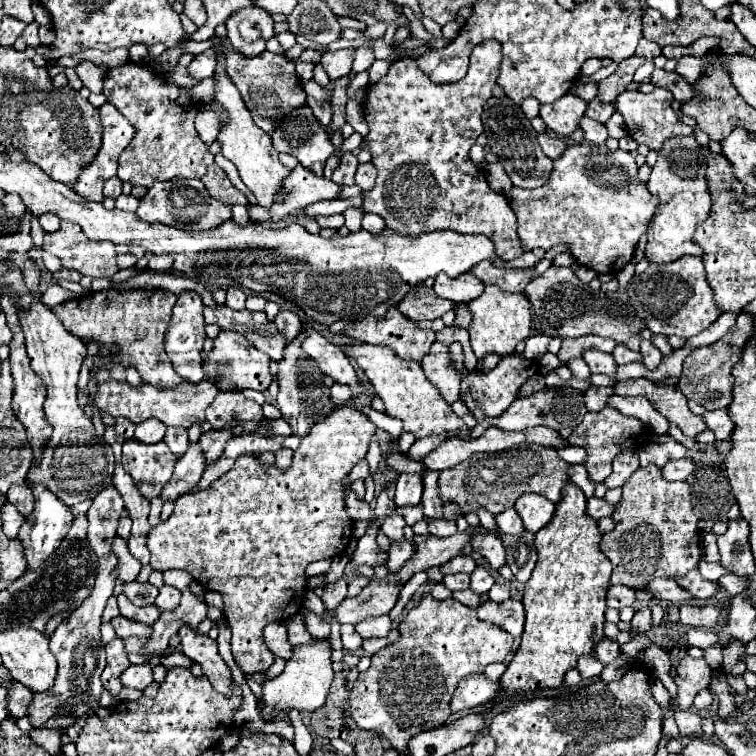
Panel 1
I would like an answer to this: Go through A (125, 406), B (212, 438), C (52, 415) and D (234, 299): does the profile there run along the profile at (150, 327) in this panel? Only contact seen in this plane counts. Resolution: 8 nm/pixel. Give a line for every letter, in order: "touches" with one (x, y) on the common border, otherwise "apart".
A: touches (163, 389)
B: apart
C: touches (64, 326)
D: apart

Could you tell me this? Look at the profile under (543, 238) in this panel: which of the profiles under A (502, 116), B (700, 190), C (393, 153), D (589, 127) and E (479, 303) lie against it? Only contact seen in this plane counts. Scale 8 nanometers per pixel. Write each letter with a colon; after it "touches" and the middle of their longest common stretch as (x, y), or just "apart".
A: touches (538, 186)
B: touches (655, 205)
C: touches (517, 223)
D: touches (593, 144)
E: apart

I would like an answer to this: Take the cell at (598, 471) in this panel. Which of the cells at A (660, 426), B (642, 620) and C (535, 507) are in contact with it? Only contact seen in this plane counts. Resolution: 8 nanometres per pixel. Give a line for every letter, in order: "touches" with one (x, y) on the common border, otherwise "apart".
A: touches (630, 416)
B: apart
C: apart

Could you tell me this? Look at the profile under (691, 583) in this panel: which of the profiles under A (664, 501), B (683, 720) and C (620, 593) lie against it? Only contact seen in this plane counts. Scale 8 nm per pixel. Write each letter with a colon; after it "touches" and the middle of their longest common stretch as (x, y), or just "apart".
A: touches (685, 573)
B: apart
C: apart

